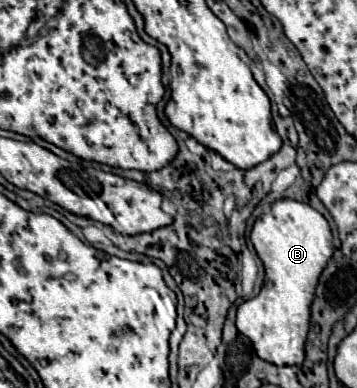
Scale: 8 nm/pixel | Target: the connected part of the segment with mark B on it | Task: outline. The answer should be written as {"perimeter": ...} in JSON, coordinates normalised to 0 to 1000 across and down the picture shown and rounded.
{"perimeter":[[[773,515],[756,546],[717,567],[700,619],[739,680],[745,716],[728,758],[667,789],[661,845],[706,876],[734,928],[773,943],[846,938],[880,747],[902,696],[936,655],[919,567],[852,521]]]}

